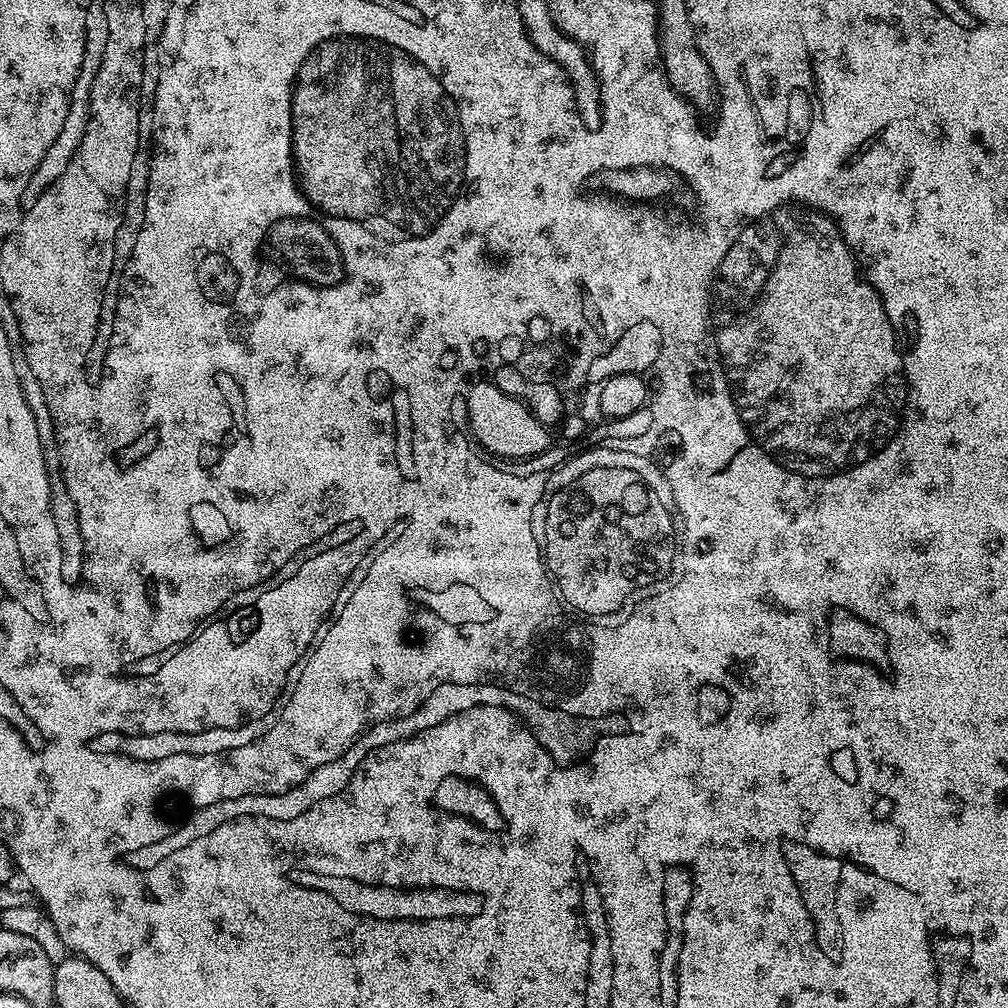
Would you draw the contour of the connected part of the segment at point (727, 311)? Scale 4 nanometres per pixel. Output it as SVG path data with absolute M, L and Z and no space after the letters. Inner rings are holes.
M807 206L775 208L773 212L751 221L736 235L736 241L722 258L714 281L714 335L724 374L732 389L728 404L732 404L732 412L736 412L740 432L744 432L748 444L752 444L760 456L776 464L776 468L788 470L788 476L798 474L798 478L818 478L846 472L855 464L870 459L875 452L881 452L892 441L904 411L904 403L908 401L908 382L904 379L904 358L898 333L886 314L886 306L876 293L876 287L862 275L861 265L848 249L840 227L825 212L817 212L815 208Z

